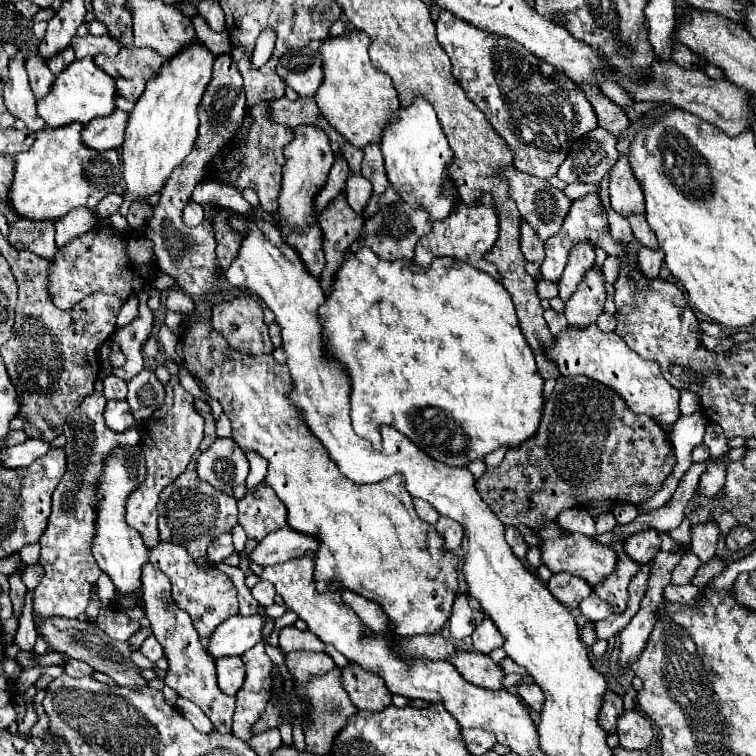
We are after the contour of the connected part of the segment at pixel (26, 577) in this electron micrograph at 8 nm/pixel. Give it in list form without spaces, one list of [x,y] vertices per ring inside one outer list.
[[[26,565],[24,567],[24,571],[22,571],[22,581],[24,581],[24,585],[28,587],[28,589],[36,589],[36,585],[40,583],[40,579],[42,579],[42,575],[44,575],[44,571],[42,571],[42,565]]]

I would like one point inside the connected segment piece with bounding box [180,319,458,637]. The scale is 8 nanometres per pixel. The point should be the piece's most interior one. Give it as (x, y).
(373, 543)

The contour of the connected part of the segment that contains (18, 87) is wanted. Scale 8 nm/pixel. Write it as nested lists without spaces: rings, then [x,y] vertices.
[[[18,53],[16,59],[10,61],[10,77],[4,87],[4,103],[6,103],[8,111],[14,117],[22,119],[32,133],[38,133],[46,127],[42,123],[42,119],[38,119],[38,115],[36,115],[36,107],[34,107],[36,97],[28,85],[28,75],[24,69],[24,55],[22,53]]]

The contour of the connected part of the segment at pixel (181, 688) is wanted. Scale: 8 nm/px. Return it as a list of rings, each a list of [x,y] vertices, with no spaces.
[[[146,565],[146,571],[142,571],[142,585],[144,585],[146,617],[150,621],[154,637],[164,649],[164,657],[168,659],[168,671],[164,683],[170,685],[180,697],[196,703],[220,733],[232,733],[232,715],[236,709],[236,697],[220,691],[216,679],[216,661],[204,649],[198,631],[192,625],[190,615],[178,609],[174,599],[170,599],[170,583],[166,575],[160,575],[160,571],[154,571],[154,567]]]

